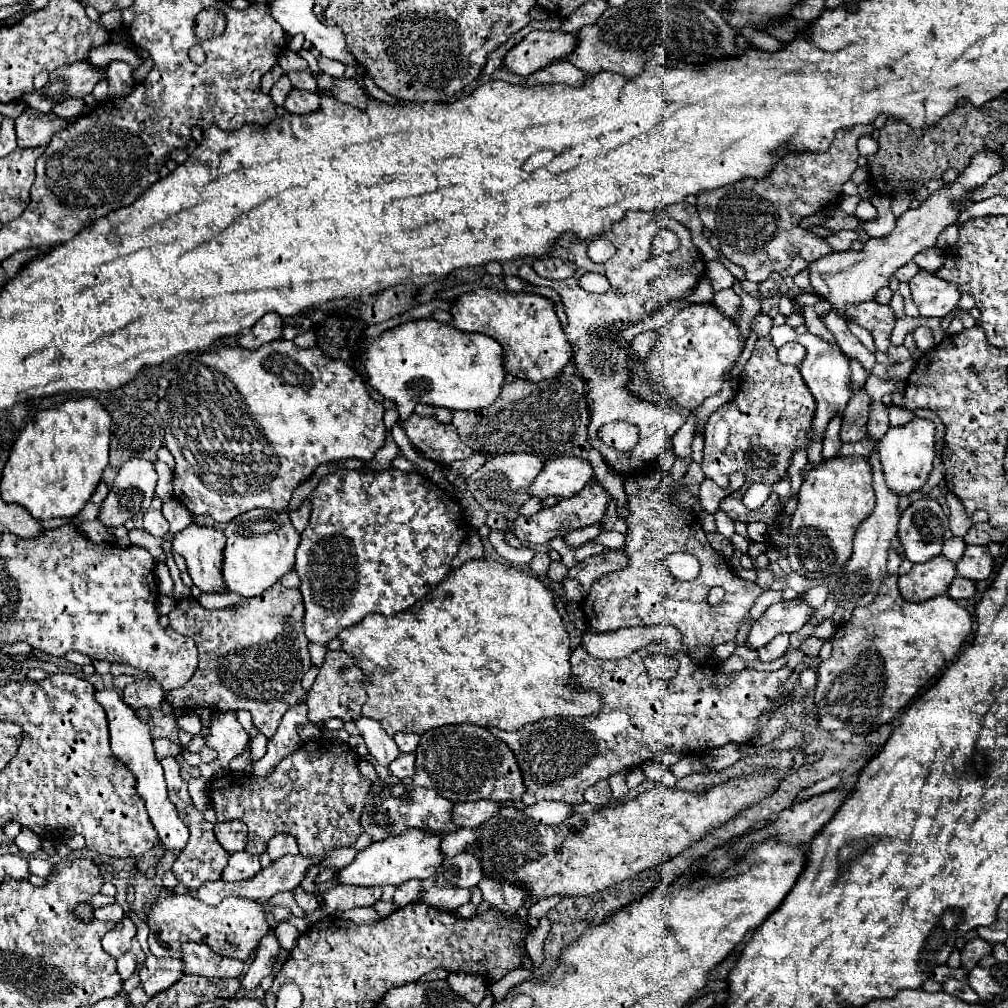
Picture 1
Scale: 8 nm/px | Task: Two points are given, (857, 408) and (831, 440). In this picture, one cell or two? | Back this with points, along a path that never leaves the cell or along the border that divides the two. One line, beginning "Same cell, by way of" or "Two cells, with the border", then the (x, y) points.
Two cells, with the border (842, 414), (843, 424), (841, 426), (841, 432), (839, 432), (839, 438), (842, 440), (842, 443)

